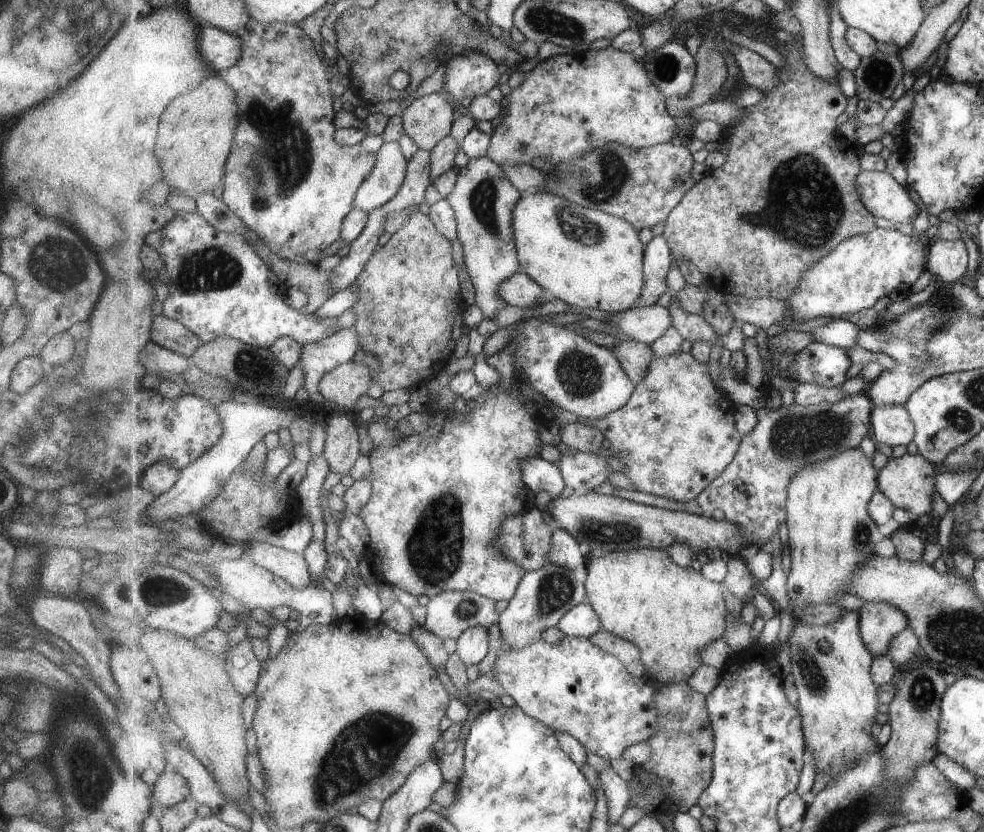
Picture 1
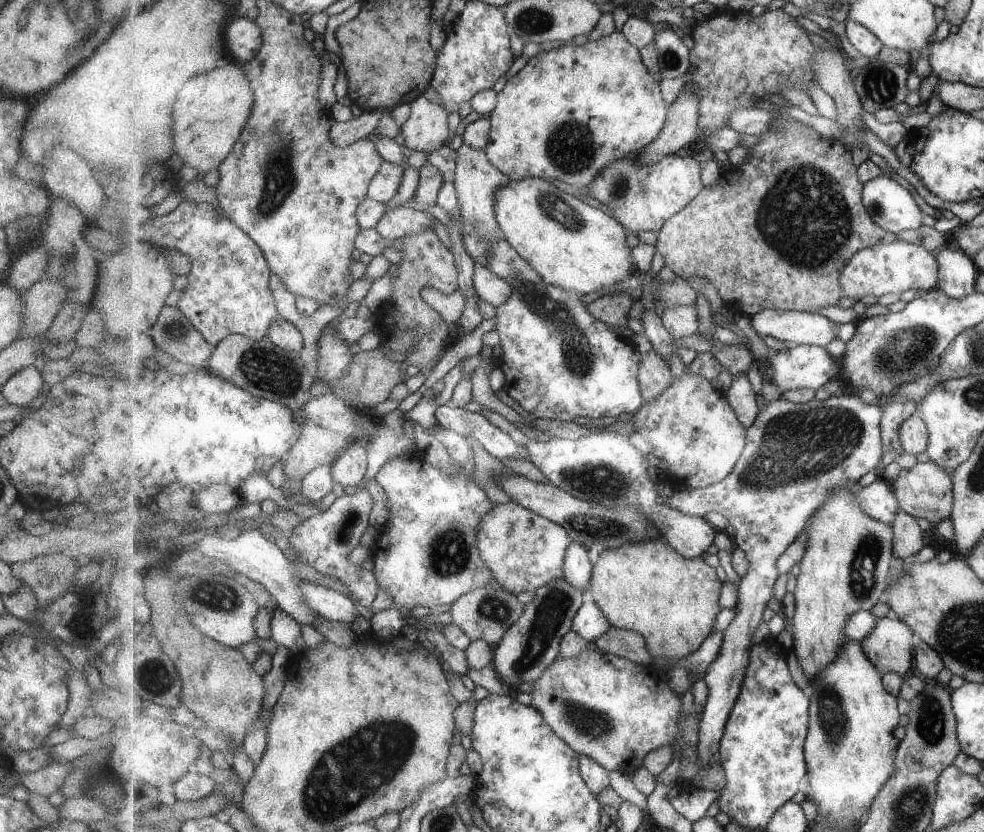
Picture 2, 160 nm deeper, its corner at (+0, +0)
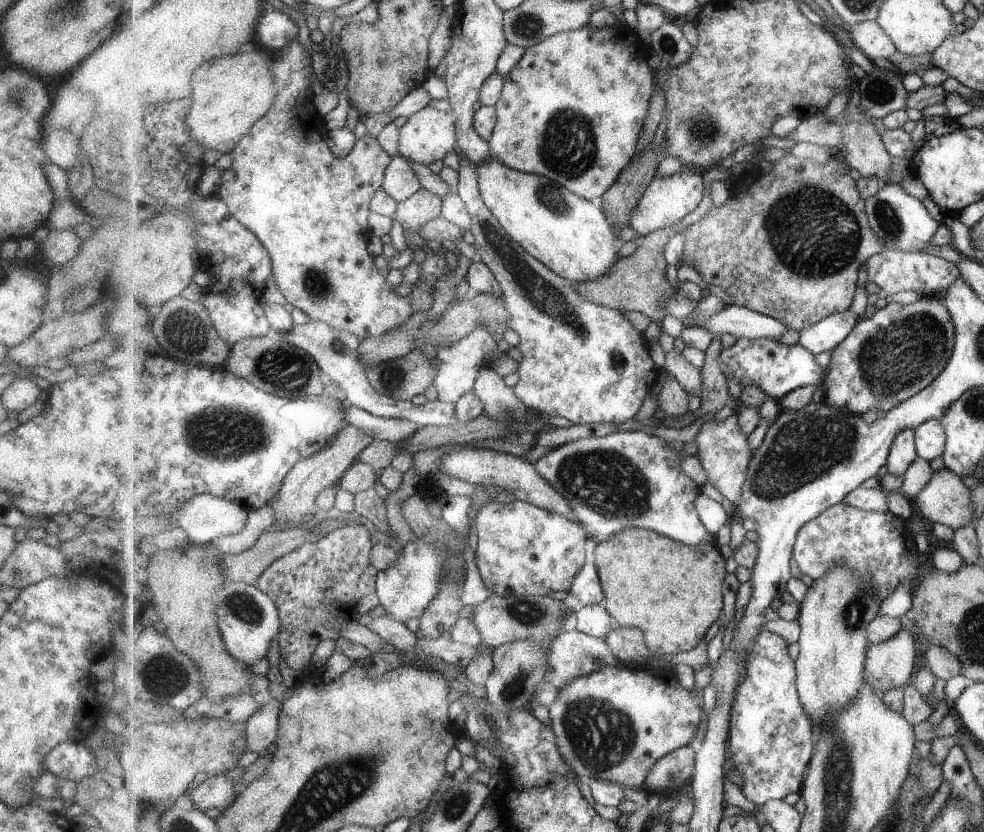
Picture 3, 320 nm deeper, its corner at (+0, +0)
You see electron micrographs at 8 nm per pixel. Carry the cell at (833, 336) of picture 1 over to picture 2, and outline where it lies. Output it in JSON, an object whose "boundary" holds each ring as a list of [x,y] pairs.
{"boundary":[[[765,309],[749,320],[759,336],[771,336],[783,342],[826,347],[838,338],[836,324],[817,313]]]}

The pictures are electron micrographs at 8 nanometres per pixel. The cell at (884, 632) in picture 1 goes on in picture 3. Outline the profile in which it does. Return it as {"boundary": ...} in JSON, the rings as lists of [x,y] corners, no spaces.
{"boundary":[[[911,629],[902,630],[886,643],[872,643],[866,658],[866,678],[884,696],[887,691],[911,685],[917,644]]]}

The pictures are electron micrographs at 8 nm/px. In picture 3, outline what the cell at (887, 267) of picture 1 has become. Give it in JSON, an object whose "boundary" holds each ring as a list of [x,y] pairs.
{"boundary":[[[887,248],[873,255],[866,266],[869,280],[875,282],[887,296],[913,290],[919,297],[937,297],[941,291],[948,290],[961,277],[960,267],[947,262],[947,260],[927,253],[906,253]]]}

